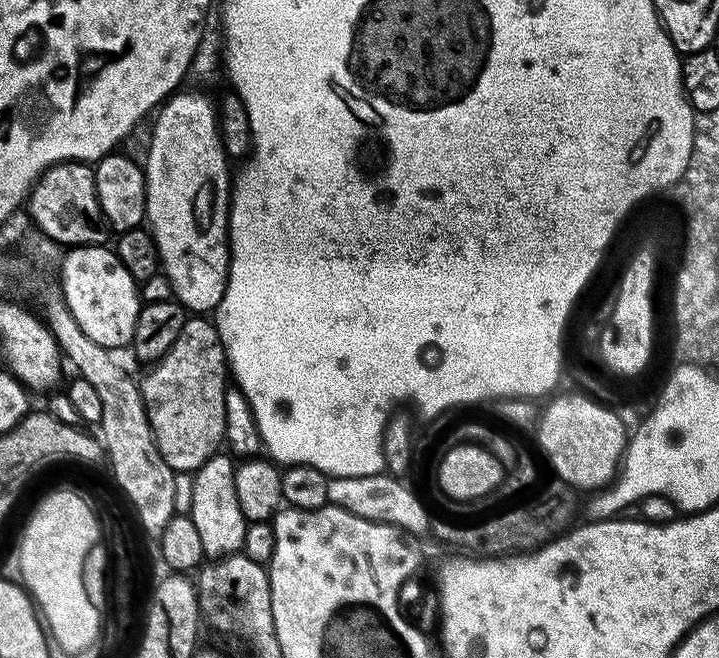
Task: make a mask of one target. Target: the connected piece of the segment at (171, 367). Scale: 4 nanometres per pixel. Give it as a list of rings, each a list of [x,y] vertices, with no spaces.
[[[208,318],[185,319],[184,325],[182,326],[182,334],[178,334],[178,342],[174,342],[174,346],[170,346],[168,353],[161,360],[155,361],[149,368],[152,369],[144,377],[139,377],[138,383],[158,450],[162,454],[164,461],[172,467],[173,472],[195,474],[211,456],[215,456],[221,451],[222,441],[224,440],[224,423],[226,422],[226,398],[224,395],[228,393],[230,387],[230,369],[226,363],[224,343],[220,341],[220,335],[218,334],[215,323]]]

